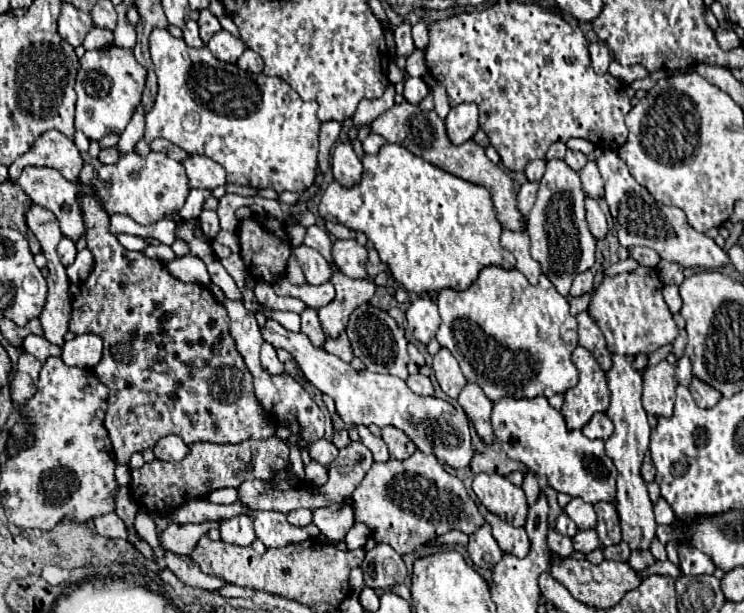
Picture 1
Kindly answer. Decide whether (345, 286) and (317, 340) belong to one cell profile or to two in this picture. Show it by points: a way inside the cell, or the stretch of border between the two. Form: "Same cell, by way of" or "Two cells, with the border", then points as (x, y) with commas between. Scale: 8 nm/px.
Two cells, with the border (318, 310), (319, 321), (321, 322), (325, 334)

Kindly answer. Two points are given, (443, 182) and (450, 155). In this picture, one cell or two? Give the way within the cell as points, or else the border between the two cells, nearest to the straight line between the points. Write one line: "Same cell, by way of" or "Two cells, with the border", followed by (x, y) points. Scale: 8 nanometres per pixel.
Two cells, with the border (421, 158), (431, 163), (431, 165), (451, 173), (451, 175), (456, 175), (472, 183)

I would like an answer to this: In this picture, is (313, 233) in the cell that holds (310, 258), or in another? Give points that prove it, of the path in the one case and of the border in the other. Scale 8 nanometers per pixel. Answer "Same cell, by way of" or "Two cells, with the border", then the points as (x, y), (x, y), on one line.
Two cells, with the border (304, 244), (306, 246), (312, 247), (313, 249), (316, 249), (317, 251), (319, 251), (321, 255), (323, 255), (325, 259), (331, 261)

